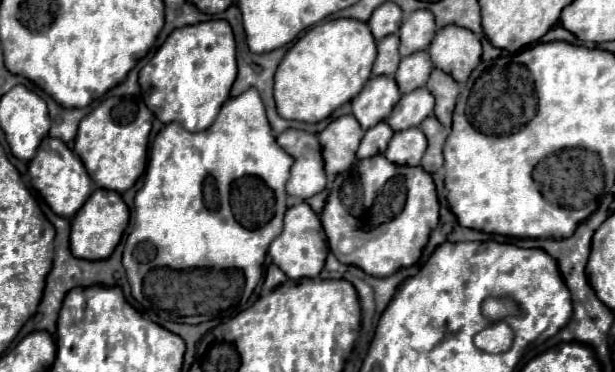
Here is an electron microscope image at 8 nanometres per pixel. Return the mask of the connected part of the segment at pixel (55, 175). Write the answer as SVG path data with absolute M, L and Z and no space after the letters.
M45 137L41 141L35 159L29 163L29 177L31 177L31 187L47 201L53 213L63 219L73 219L93 191L91 187L93 183L87 171L83 169L79 157L75 157L75 153L61 139L53 139L53 137Z

